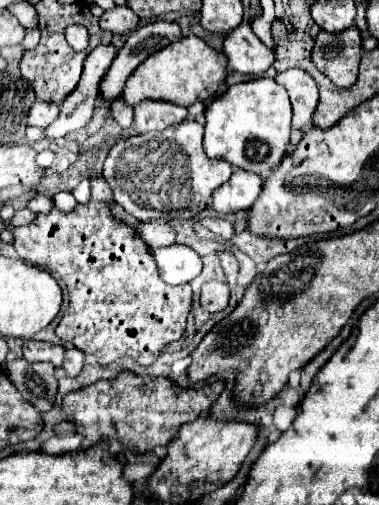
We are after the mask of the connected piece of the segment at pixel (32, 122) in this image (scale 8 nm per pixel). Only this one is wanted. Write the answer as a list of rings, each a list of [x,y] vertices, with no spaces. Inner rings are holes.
[[[36,100],[28,112],[28,126],[48,128],[56,118],[58,118],[58,106],[56,104]]]

